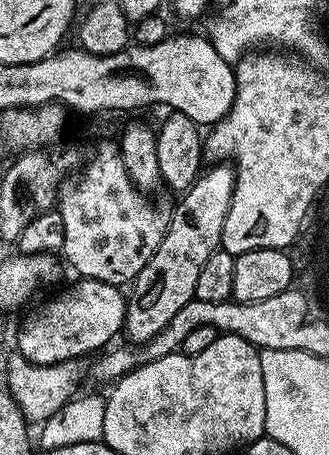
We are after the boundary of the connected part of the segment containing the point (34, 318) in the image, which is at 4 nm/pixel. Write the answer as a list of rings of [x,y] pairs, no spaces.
[[[83,278],[78,285],[70,288],[56,297],[48,300],[44,305],[36,308],[24,321],[18,333],[19,356],[22,356],[32,364],[50,365],[64,361],[82,359],[82,356],[105,348],[116,333],[123,330],[125,319],[125,307],[127,298],[123,290],[116,285],[102,283],[101,280]]]

